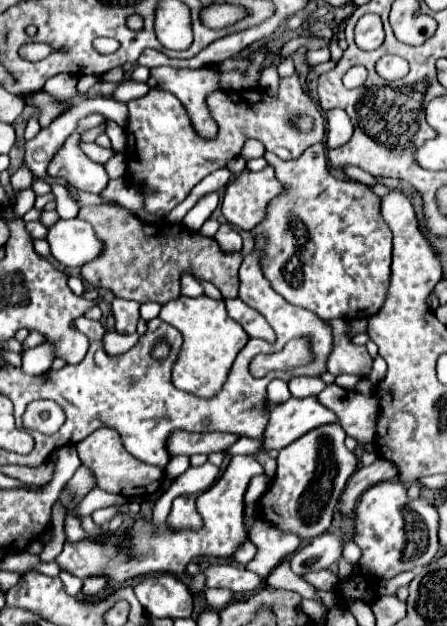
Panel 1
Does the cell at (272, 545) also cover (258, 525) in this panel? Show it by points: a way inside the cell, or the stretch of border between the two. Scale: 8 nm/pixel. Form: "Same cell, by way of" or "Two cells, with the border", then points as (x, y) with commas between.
Same cell, by way of (267, 545)

